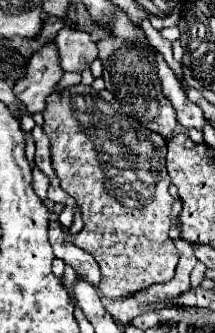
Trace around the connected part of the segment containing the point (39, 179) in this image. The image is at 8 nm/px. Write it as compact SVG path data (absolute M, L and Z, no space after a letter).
M36 166L33 169L33 181L32 187L35 193L44 201L47 198L47 191L50 185L50 181L44 173L42 173Z

